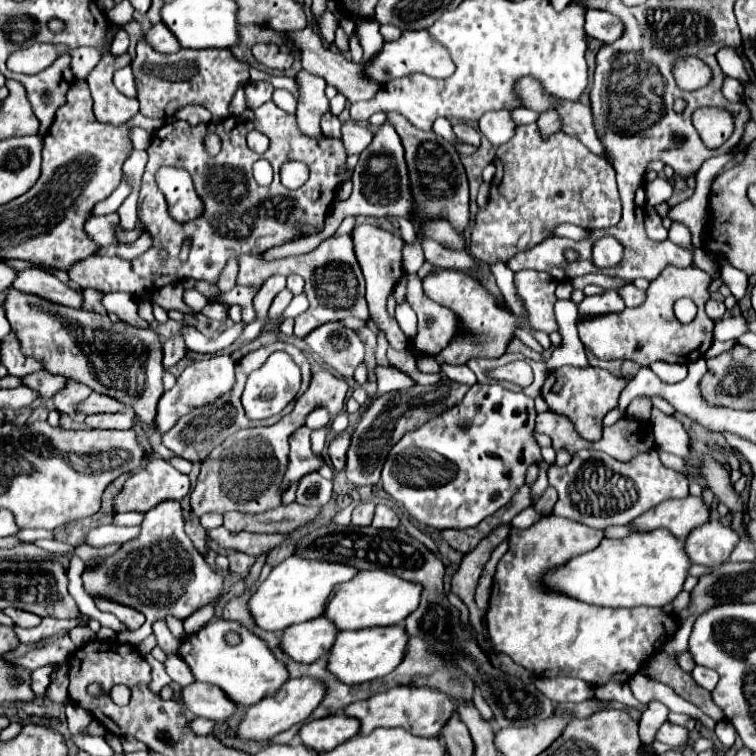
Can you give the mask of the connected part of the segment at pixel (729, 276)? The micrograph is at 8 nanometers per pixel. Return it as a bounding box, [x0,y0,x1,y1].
[716,255,748,299]

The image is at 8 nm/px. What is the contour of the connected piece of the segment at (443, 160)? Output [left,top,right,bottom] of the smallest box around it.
[386,111,470,231]

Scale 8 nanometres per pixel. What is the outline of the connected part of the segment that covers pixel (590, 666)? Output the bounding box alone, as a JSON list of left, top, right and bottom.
[486,515,678,687]

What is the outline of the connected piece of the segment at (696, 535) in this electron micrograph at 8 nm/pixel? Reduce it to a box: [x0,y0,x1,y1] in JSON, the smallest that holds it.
[686,519,738,567]

